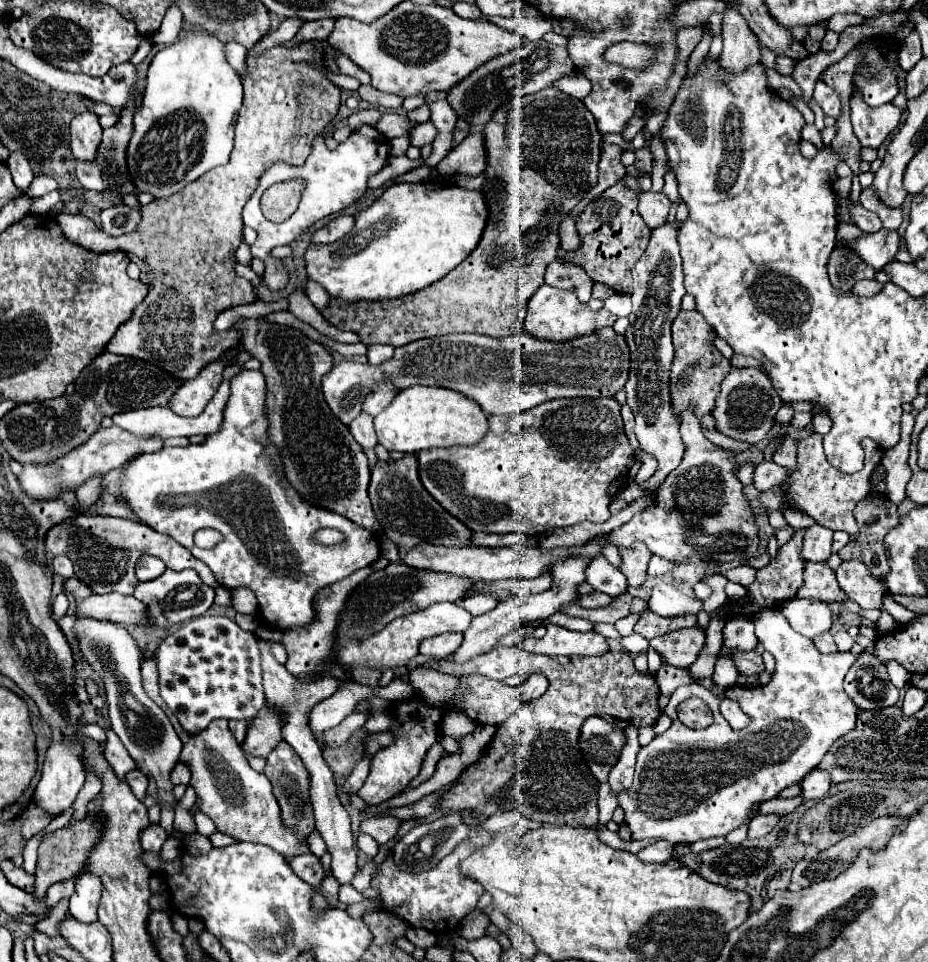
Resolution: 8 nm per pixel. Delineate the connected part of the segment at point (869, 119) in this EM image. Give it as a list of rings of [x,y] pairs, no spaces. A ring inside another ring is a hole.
[[[858,92],[850,98],[850,108],[854,134],[858,136],[862,146],[874,150],[878,150],[880,144],[886,140],[886,136],[896,130],[902,118],[902,110],[896,104],[886,102],[884,106],[872,108],[864,102],[864,98],[860,98]]]

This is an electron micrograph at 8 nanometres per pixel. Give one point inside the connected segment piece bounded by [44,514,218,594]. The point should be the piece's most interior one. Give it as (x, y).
(104, 550)

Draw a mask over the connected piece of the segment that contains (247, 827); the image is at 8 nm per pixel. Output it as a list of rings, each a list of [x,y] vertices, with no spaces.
[[[154,660],[142,662],[142,686],[144,686],[144,692],[166,712],[176,734],[180,736],[180,740],[184,744],[180,760],[186,762],[192,770],[190,786],[196,790],[196,796],[200,798],[198,810],[204,812],[216,824],[216,830],[232,836],[238,842],[254,842],[254,844],[270,846],[284,858],[308,854],[310,852],[308,846],[300,842],[300,838],[294,834],[294,830],[284,826],[280,806],[272,794],[272,786],[270,786],[268,778],[250,768],[248,760],[244,758],[244,754],[240,750],[240,744],[234,740],[232,732],[228,730],[228,722],[214,720],[208,728],[204,728],[196,736],[184,732],[180,728],[178,720],[172,716],[172,712],[168,710],[168,706],[164,704],[164,700],[158,694],[158,670],[156,670]]]

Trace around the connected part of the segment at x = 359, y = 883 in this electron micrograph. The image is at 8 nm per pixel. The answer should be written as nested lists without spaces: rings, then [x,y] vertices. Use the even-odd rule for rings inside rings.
[[[368,862],[368,864],[366,864],[362,870],[358,870],[356,878],[352,880],[352,886],[354,886],[358,892],[364,892],[364,890],[372,888],[372,886],[370,886],[370,884],[372,884],[372,882],[370,882],[370,880],[372,880],[372,878],[370,878],[372,868],[374,868],[374,866],[372,866],[372,862]]]

